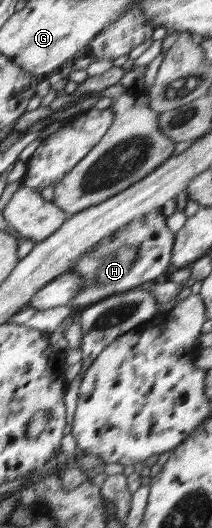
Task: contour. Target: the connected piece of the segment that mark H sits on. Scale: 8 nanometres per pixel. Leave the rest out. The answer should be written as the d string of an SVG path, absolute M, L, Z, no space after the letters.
M162 208L150 210L141 218L135 218L133 222L95 243L89 256L69 269L78 273L82 279L82 288L70 301L71 307L76 311L85 309L106 297L129 291L161 277L169 269L175 239L174 233L167 227L166 218Z

